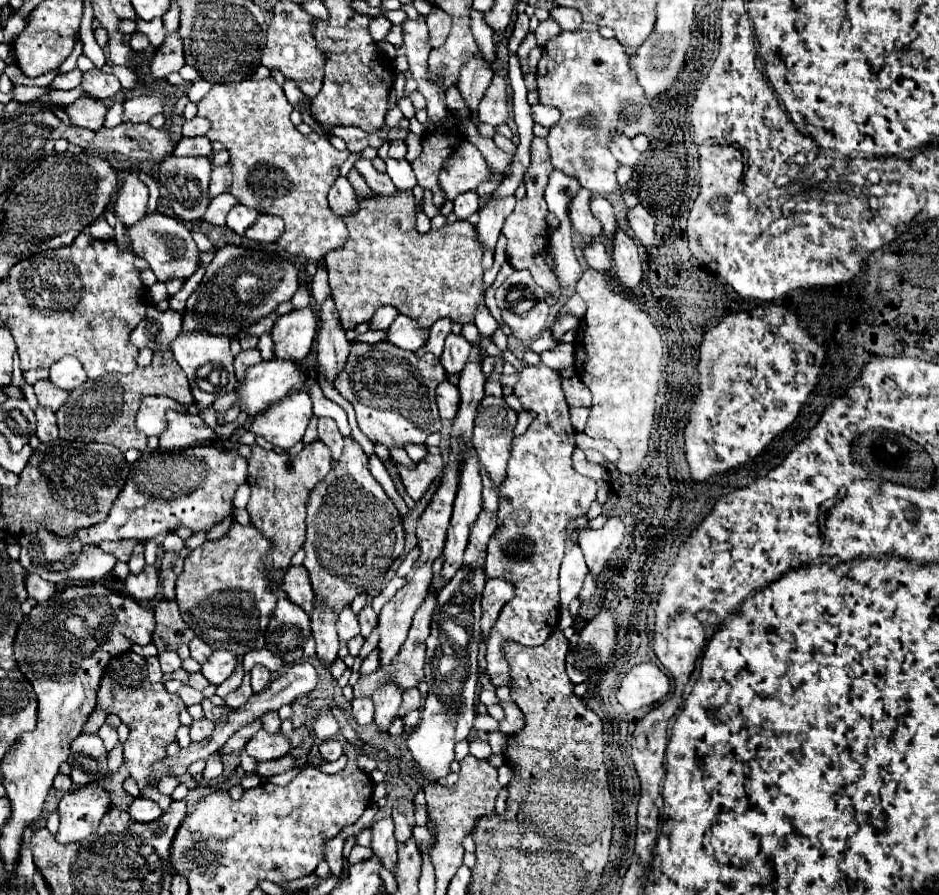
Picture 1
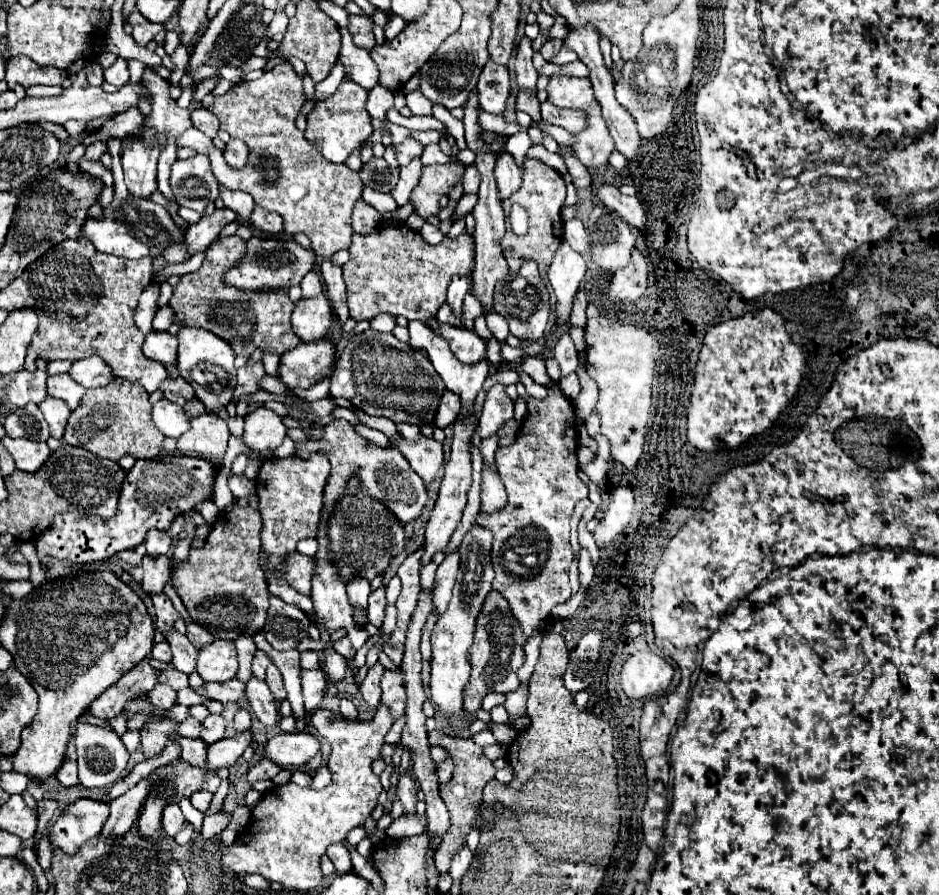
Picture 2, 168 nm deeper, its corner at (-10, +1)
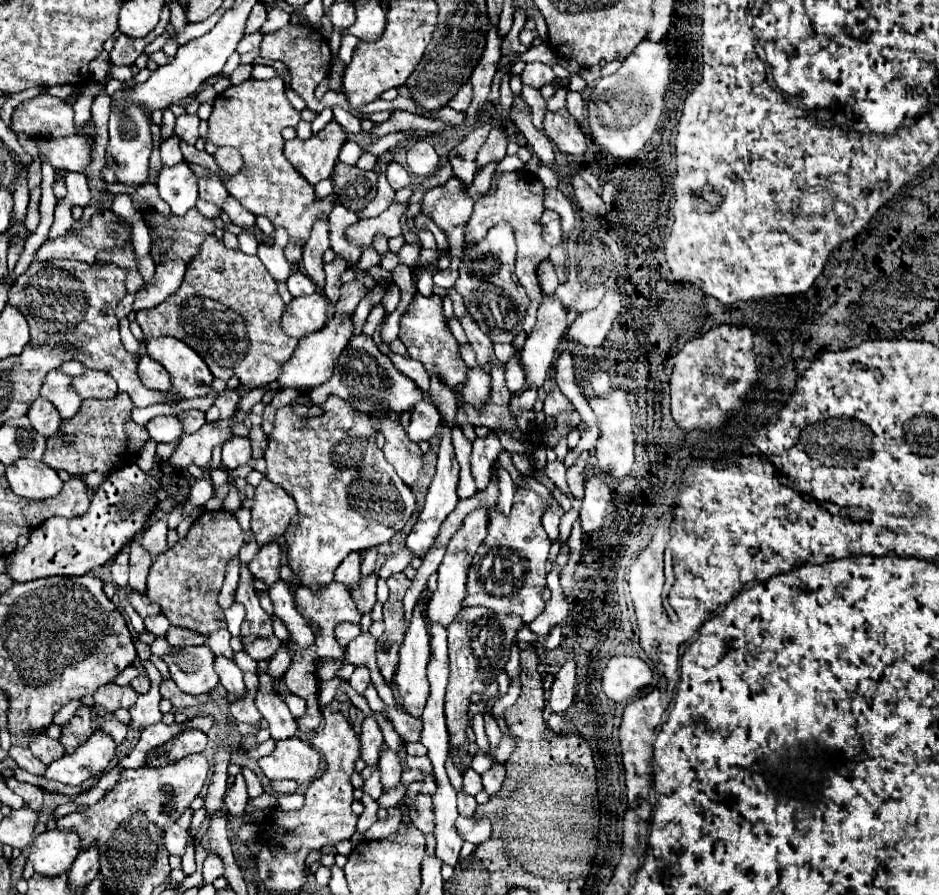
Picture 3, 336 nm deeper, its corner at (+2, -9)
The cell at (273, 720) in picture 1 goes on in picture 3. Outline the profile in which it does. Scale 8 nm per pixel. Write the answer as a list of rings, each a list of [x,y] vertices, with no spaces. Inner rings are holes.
[[[217,656],[215,658],[215,668],[217,668],[219,680],[221,680],[219,684],[229,694],[235,694],[237,700],[247,698],[247,688],[245,688],[245,682],[243,682],[243,672],[239,670],[239,666],[233,660],[227,660],[223,656]]]

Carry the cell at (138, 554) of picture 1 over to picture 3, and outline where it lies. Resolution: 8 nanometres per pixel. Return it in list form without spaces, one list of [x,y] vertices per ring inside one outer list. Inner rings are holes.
[[[157,520],[151,526],[147,526],[143,530],[141,538],[141,546],[151,554],[151,556],[159,556],[161,552],[167,550],[167,522]]]

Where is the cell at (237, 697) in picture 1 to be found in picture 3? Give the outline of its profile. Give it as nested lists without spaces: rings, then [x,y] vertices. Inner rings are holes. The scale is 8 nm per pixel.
[[[163,680],[161,682],[161,696],[167,698],[173,706],[177,708],[187,708],[187,706],[199,706],[199,704],[207,704],[211,700],[209,694],[199,694],[199,696],[191,696],[191,694],[185,694],[177,688],[177,684],[173,680]]]

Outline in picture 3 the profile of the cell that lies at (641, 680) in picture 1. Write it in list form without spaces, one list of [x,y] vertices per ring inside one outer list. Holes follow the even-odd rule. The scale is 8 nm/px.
[[[613,656],[603,672],[603,692],[613,702],[629,702],[649,690],[651,668],[639,656]]]

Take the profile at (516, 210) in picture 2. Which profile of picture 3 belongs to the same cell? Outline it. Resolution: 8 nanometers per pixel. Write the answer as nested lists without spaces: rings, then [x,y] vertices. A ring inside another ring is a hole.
[[[507,222],[493,226],[487,236],[477,244],[467,244],[469,252],[461,260],[457,292],[465,296],[465,306],[475,322],[489,334],[493,342],[513,342],[523,332],[523,320],[529,306],[529,296],[515,276],[517,244],[513,228]]]

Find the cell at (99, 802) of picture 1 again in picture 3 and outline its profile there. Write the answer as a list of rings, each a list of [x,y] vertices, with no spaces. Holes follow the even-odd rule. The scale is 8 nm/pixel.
[[[47,830],[29,848],[29,860],[37,874],[57,876],[71,868],[81,850],[81,838],[73,830]]]

